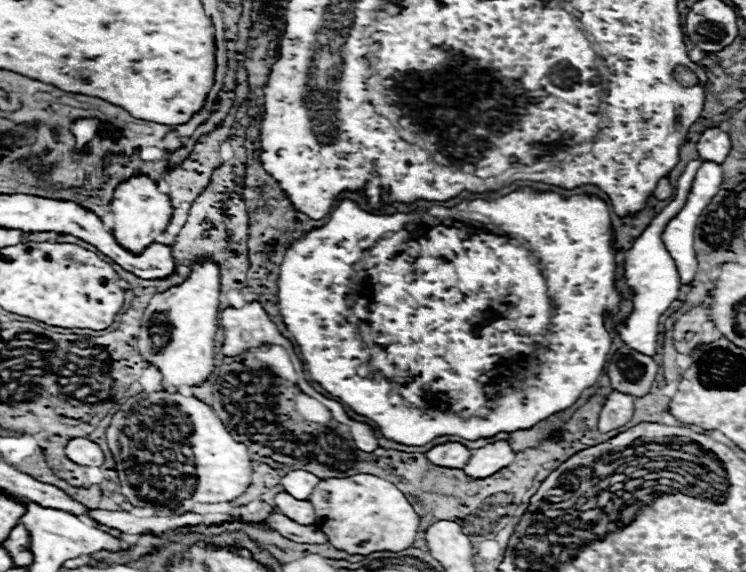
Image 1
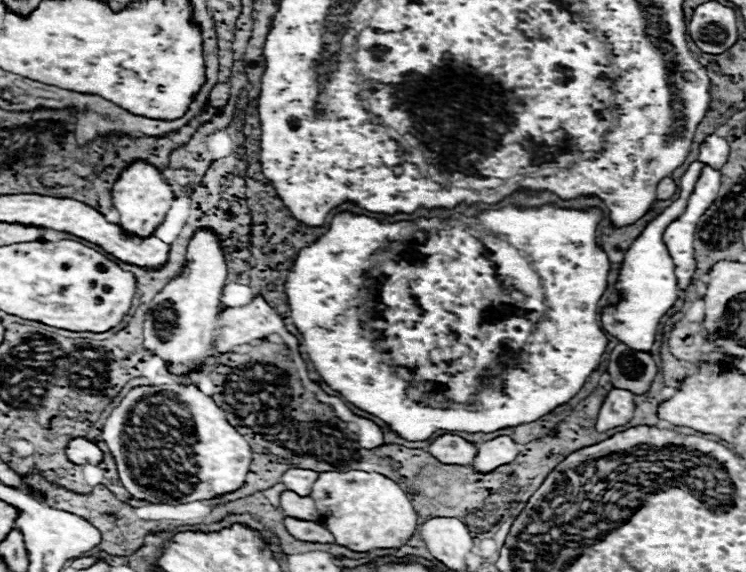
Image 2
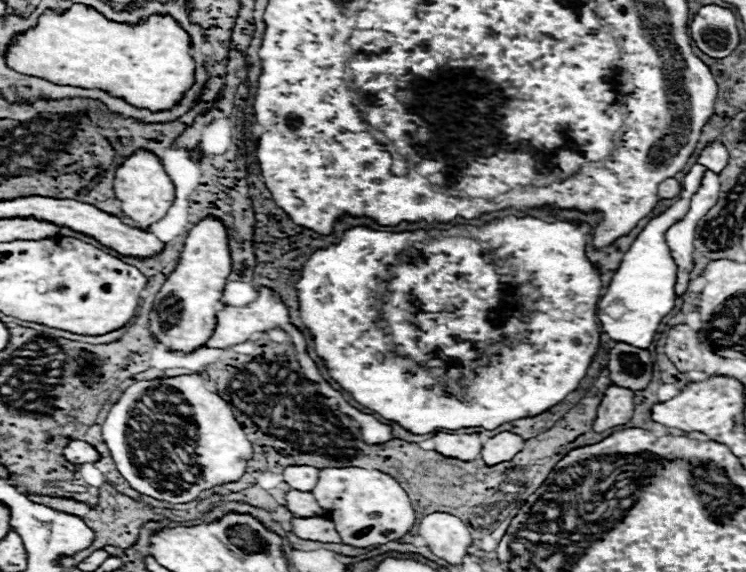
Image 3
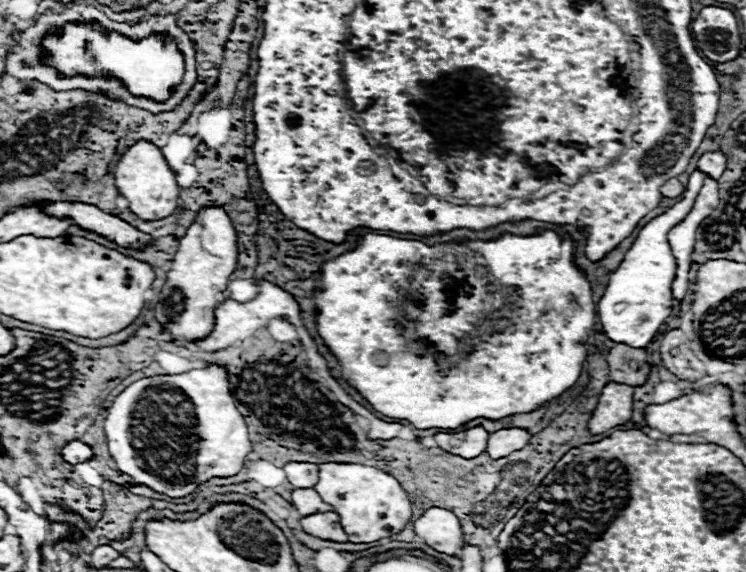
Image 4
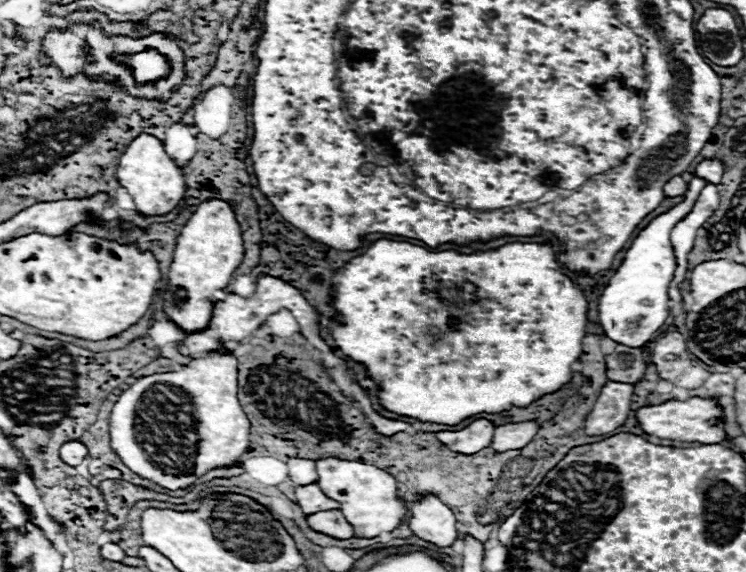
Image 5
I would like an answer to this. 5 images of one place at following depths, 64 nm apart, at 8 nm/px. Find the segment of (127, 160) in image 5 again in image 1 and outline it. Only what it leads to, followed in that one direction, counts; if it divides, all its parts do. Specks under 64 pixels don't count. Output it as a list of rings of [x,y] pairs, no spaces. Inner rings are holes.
[[[132,176],[114,190],[112,214],[114,214],[114,238],[120,242],[120,246],[130,250],[132,254],[138,254],[144,252],[156,240],[156,236],[160,236],[166,230],[172,206],[170,198],[160,194],[158,186],[148,176]]]

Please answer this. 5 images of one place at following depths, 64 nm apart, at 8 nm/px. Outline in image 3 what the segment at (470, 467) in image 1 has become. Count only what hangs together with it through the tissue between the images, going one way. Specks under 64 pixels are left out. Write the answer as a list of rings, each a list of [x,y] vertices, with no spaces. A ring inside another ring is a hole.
[[[500,432],[494,438],[484,440],[480,458],[486,466],[496,466],[498,462],[508,462],[508,458],[514,458],[524,446],[524,440],[510,432]]]

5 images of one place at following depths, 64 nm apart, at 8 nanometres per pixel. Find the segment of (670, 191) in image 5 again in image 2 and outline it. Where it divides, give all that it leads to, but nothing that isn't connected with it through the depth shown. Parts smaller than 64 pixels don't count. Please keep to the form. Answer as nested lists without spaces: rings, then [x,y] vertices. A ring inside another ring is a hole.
[[[664,178],[664,180],[658,182],[658,190],[656,190],[656,196],[658,198],[668,200],[668,198],[674,196],[674,192],[676,192],[676,184],[674,184],[672,178]]]

